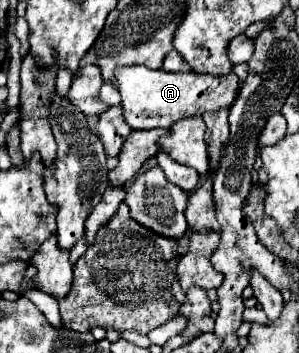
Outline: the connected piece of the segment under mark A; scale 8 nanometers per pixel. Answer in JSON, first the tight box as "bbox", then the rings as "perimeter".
{"bbox":[115,66,239,130],"perimeter":[[[119,66],[115,70],[117,88],[121,94],[123,118],[133,130],[151,130],[151,128],[171,128],[177,120],[189,118],[203,112],[217,112],[223,106],[231,106],[239,80],[231,72],[227,76],[203,76],[197,72],[165,72],[151,70],[147,66]]]}

